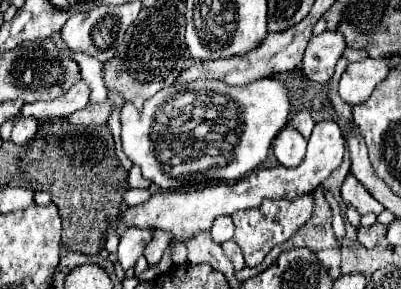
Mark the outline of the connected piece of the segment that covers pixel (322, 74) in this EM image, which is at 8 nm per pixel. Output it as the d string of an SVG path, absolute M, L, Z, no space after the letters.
M326 30L318 36L312 36L302 60L304 74L318 84L326 84L332 78L334 66L342 58L344 48L346 42L340 32Z

